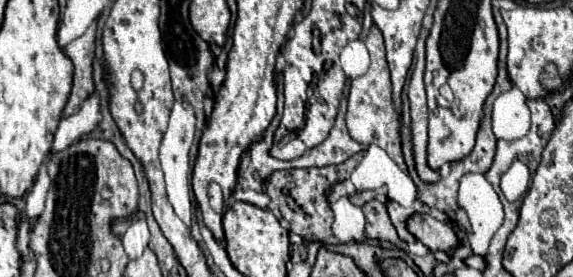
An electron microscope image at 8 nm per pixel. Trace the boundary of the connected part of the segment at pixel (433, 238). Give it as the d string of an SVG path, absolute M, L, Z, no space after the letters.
M414 215L408 221L408 231L420 239L430 251L452 251L458 247L458 237L452 225L434 219L432 215Z

